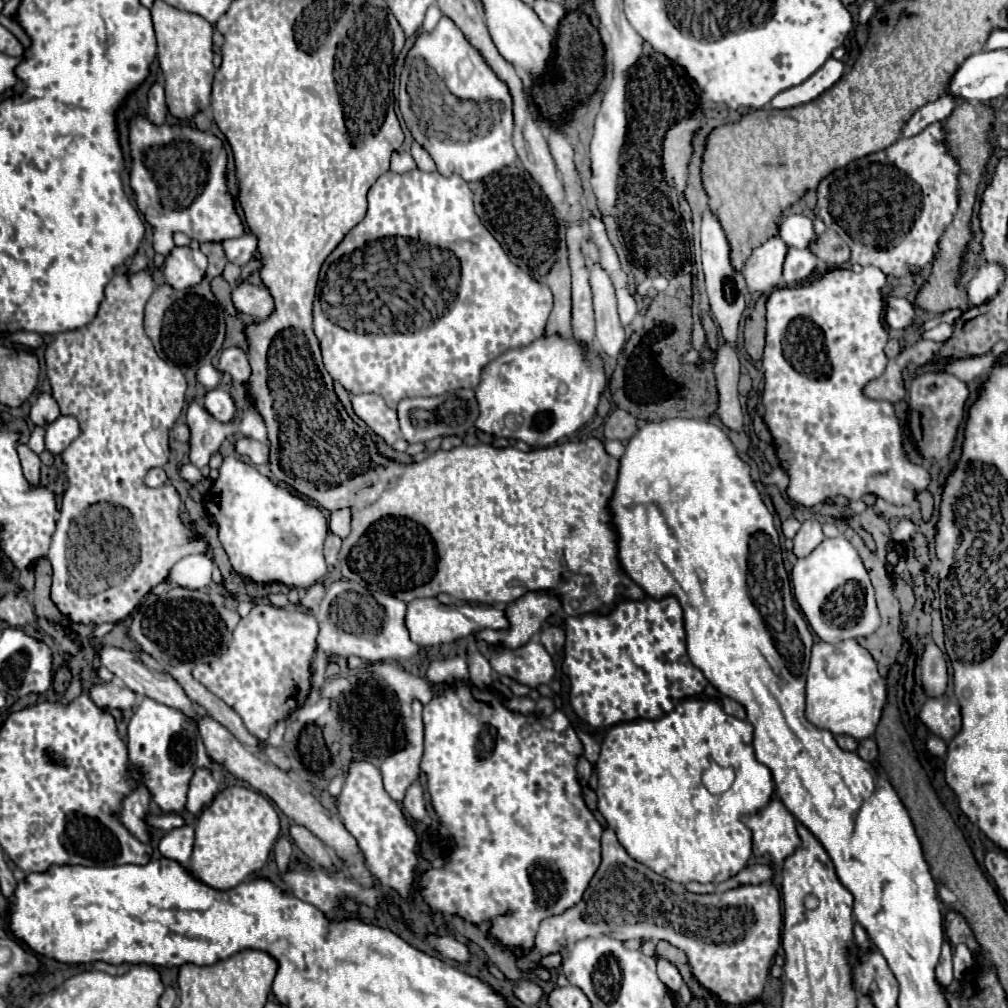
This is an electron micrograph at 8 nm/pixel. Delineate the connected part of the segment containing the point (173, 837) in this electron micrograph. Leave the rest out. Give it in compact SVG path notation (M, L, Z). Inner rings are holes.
M183 825L177 829L171 829L161 841L159 851L163 857L179 861L181 865L187 865L191 853L193 853L193 827Z

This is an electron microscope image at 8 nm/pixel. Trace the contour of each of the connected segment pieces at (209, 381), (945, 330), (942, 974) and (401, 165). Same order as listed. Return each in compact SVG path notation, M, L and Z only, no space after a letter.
M207 365L207 369L197 369L197 381L201 383L201 385L205 385L205 387L209 387L209 389L215 389L217 385L219 385L219 379L221 379L221 373L217 373L217 369L213 369L213 367L209 367Z
M941 323L941 325L937 325L935 329L925 331L921 337L923 337L923 339L933 339L933 341L945 341L945 339L951 337L951 333L953 333L953 327L947 325L947 323Z
M949 941L943 943L943 951L941 951L941 959L937 965L937 979L943 987L947 987L953 981L953 965L951 965L951 945Z
M395 151L395 153L393 153L393 157L391 157L391 171L393 171L393 173L403 175L403 173L413 171L415 167L417 167L417 165L415 165L411 153L407 153L407 151Z

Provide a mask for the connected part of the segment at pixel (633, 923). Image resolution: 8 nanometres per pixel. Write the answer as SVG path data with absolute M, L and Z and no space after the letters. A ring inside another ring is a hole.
M611 829L603 831L601 837L601 865L585 891L583 899L567 909L561 915L547 917L535 939L533 951L529 951L525 957L537 961L541 955L563 951L565 947L571 947L575 941L585 937L617 937L619 941L625 939L641 939L641 941L669 941L671 945L685 951L689 967L693 977L699 981L701 987L705 987L717 1001L725 1001L725 1005L749 1005L759 1001L763 995L763 987L769 975L771 959L781 943L781 895L773 883L759 883L759 885L741 885L735 889L729 889L725 893L711 893L711 895L697 895L689 893L683 885L673 883L657 873L653 873L649 867L633 861L627 851L619 845L615 833Z

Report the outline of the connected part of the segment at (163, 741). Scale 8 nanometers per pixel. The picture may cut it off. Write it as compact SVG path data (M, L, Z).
M145 697L135 709L129 721L129 757L137 767L143 785L151 791L151 799L165 813L177 813L185 809L189 781L197 767L197 743L199 731L195 721L185 717L183 713L161 705L149 697Z

